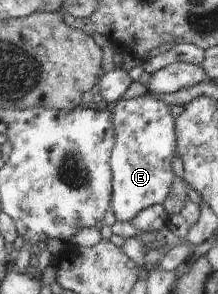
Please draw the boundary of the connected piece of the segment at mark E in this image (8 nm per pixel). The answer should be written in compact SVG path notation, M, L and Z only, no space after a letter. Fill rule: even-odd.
M146 93L131 100L118 100L114 105L108 107L115 129L115 147L109 162L113 175L111 210L117 221L132 222L148 206L163 205L168 195L175 176L170 166L170 160L176 153L175 119L170 115L170 108L170 105L162 103L157 95L152 95L152 93Z

